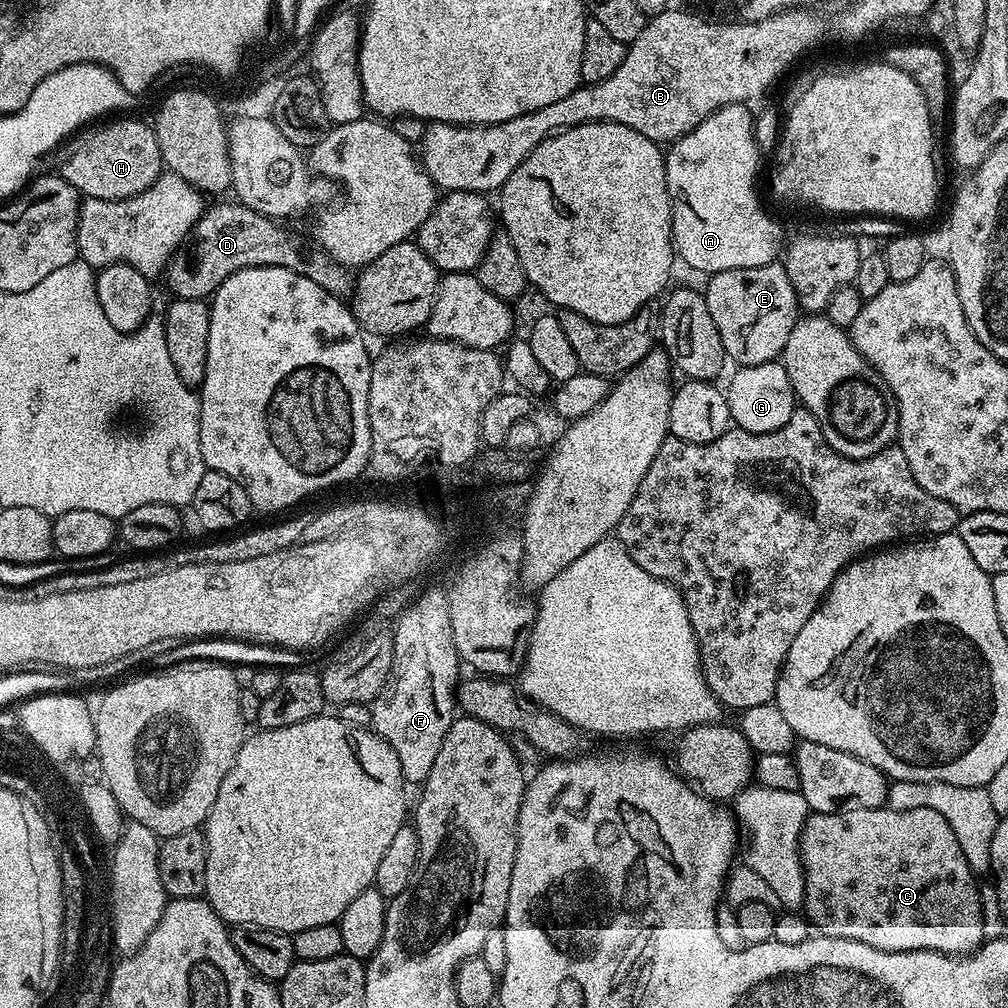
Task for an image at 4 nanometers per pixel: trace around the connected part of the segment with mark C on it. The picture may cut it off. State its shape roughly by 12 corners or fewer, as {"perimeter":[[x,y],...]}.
{"perimeter":[[935,810],[812,812],[803,915],[967,956],[978,880]]}

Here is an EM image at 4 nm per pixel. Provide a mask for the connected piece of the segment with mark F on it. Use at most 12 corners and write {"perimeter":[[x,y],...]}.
{"perimeter":[[447,591],[396,620],[372,728],[422,782],[457,711]]}

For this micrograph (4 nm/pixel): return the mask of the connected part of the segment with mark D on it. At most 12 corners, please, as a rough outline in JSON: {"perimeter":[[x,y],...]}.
{"perimeter":[[239,202],[205,207],[163,279],[208,300],[230,274],[278,266],[341,298],[354,272]]}

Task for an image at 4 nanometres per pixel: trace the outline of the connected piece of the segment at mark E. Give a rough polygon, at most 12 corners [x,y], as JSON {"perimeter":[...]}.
{"perimeter":[[783,263],[702,288],[724,355],[771,364],[798,319]]}

